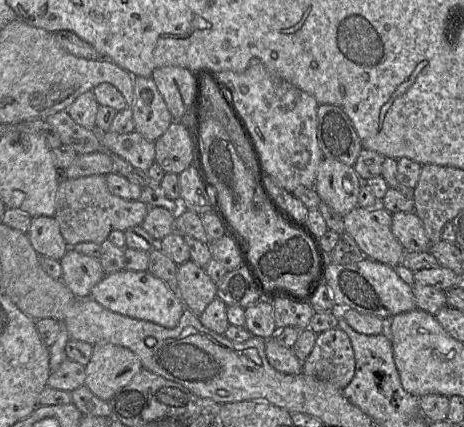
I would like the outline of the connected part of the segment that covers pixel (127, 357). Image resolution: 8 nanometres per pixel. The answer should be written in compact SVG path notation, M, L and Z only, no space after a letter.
M93 345L86 367L85 385L100 399L108 401L143 368L130 349L114 345Z

